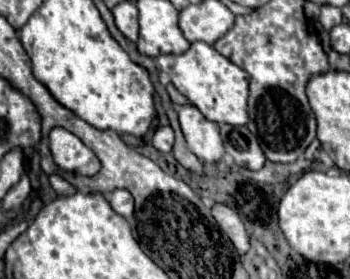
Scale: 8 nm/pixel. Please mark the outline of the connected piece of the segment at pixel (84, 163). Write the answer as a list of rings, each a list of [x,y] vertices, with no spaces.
[[[54,128],[50,132],[50,150],[58,168],[78,172],[80,176],[98,174],[98,156],[94,156],[94,152],[88,146],[84,146],[84,142],[72,132],[64,128]]]

